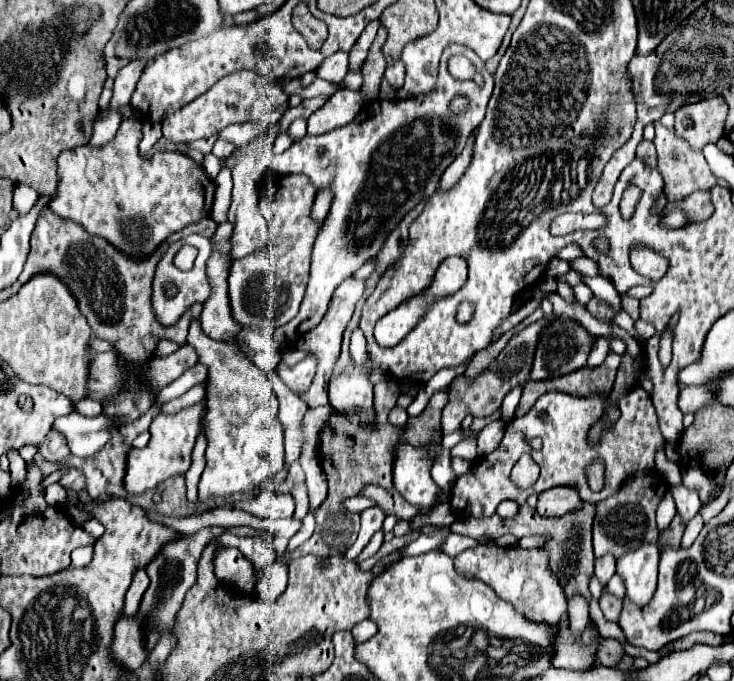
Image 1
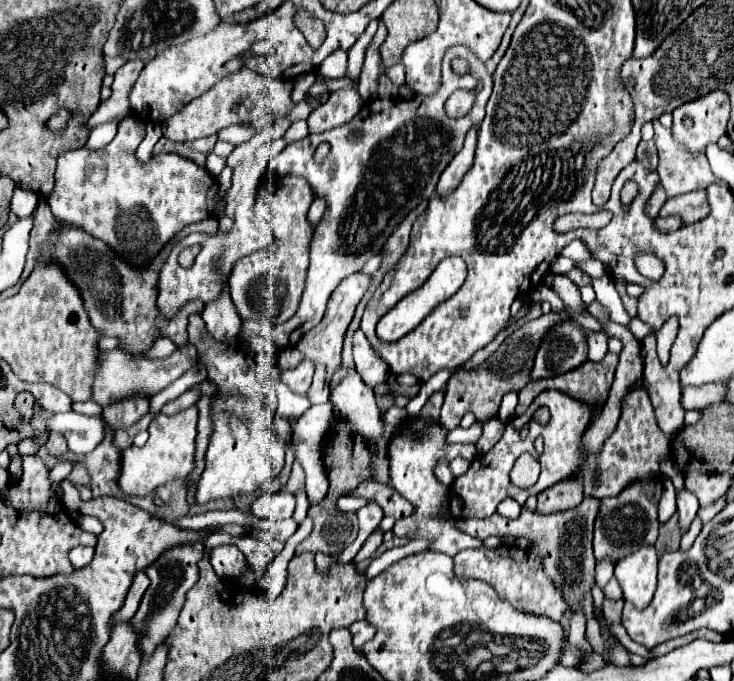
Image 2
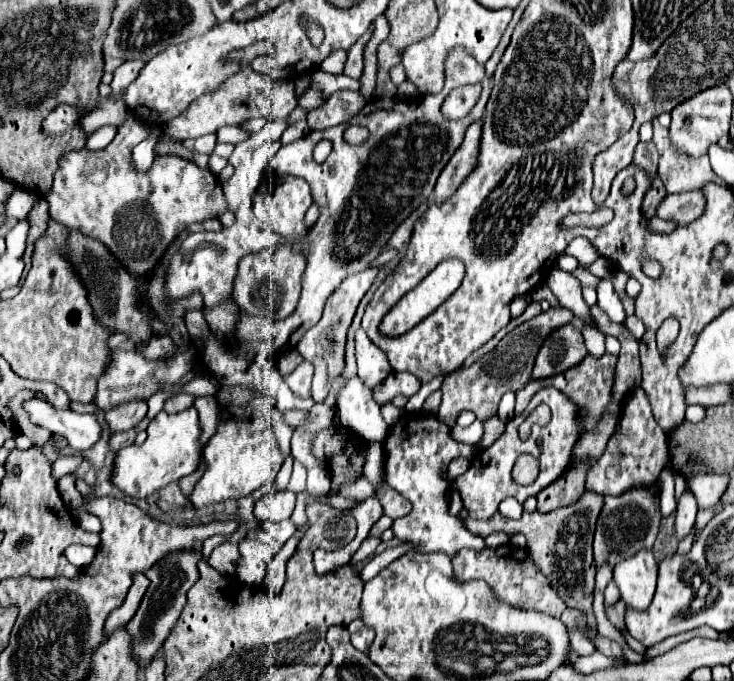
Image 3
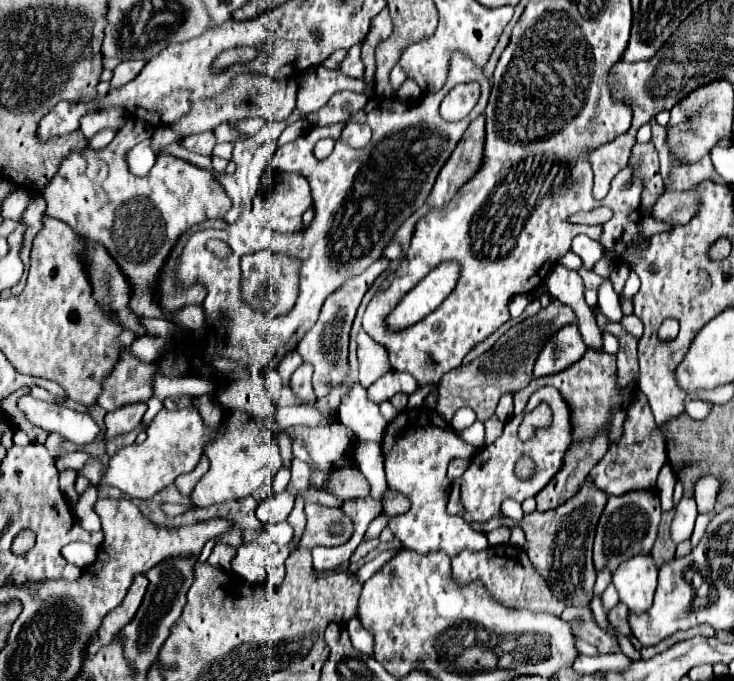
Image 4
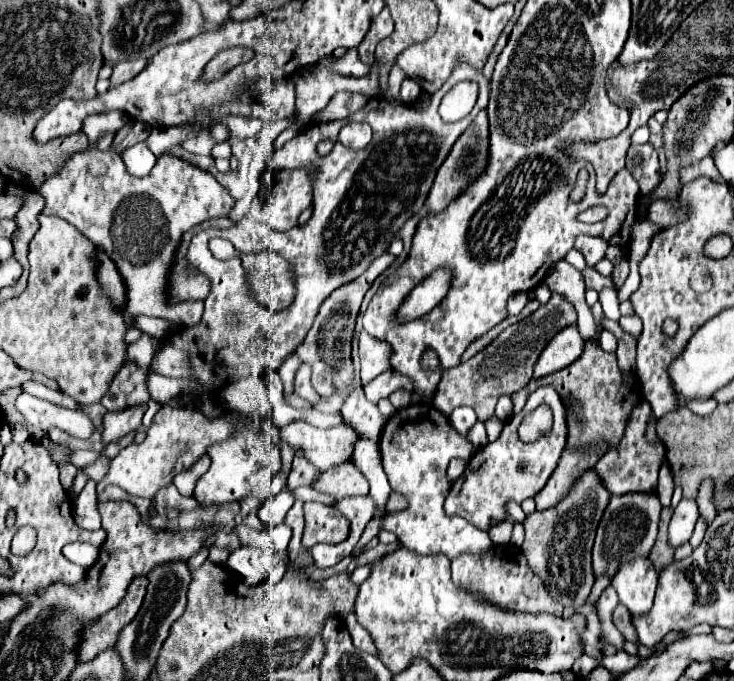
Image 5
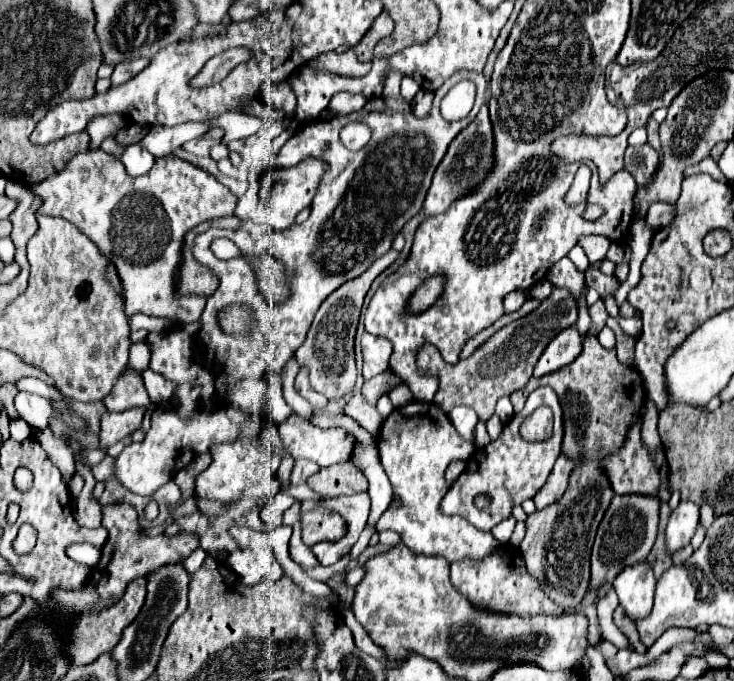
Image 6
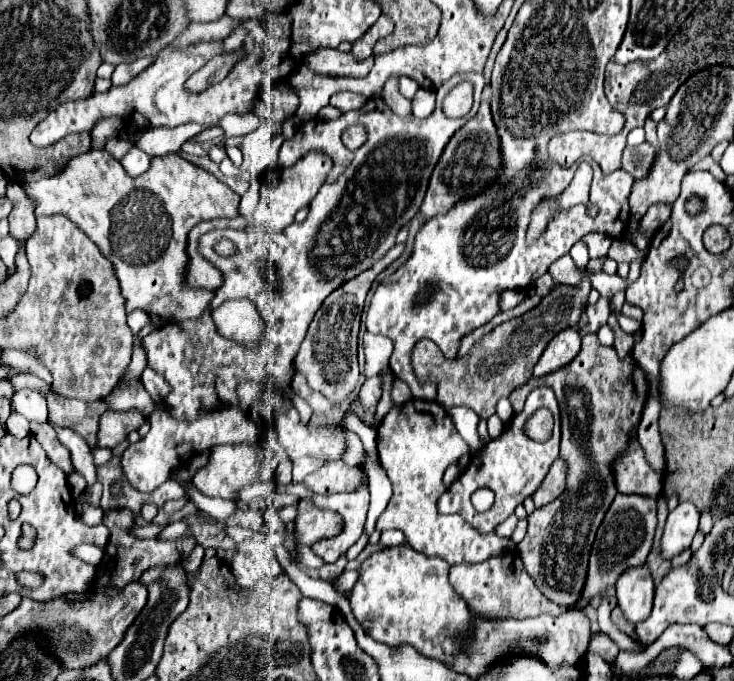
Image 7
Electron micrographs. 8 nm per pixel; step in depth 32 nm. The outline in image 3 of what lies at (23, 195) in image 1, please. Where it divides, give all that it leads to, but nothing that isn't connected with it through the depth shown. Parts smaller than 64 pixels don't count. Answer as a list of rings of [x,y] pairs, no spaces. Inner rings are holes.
[[[18,186],[14,190],[14,194],[10,196],[10,200],[6,202],[6,216],[8,218],[18,218],[18,220],[26,218],[36,200],[38,200],[38,196],[34,192]]]

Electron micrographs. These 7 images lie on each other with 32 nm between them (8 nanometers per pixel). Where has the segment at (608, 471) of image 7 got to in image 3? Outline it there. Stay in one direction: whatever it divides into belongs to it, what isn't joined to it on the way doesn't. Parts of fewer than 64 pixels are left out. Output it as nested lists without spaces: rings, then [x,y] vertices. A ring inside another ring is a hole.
[[[604,354],[604,358],[596,360],[596,358],[588,358],[586,362],[580,362],[580,366],[574,366],[572,370],[566,370],[560,376],[552,376],[552,378],[542,378],[542,380],[530,380],[528,386],[524,390],[520,390],[516,394],[516,404],[514,413],[520,415],[526,406],[528,406],[528,392],[538,392],[544,386],[552,386],[558,388],[562,394],[566,394],[568,398],[572,398],[572,402],[576,402],[582,408],[582,430],[590,430],[604,414],[604,408],[608,406],[608,398],[612,396],[612,384],[614,384],[614,368],[616,368],[616,356],[614,354]],[[584,492],[580,502],[548,514],[524,512],[520,520],[510,520],[497,512],[488,520],[464,520],[464,526],[468,532],[472,530],[472,534],[478,534],[482,538],[499,531],[506,532],[508,536],[524,534],[528,540],[528,552],[536,558],[536,566],[540,566],[542,574],[550,578],[552,588],[560,594],[560,598],[568,606],[586,612],[588,618],[594,618],[592,590],[594,590],[596,564],[592,558],[592,538],[602,502],[604,498],[600,498],[598,494]]]

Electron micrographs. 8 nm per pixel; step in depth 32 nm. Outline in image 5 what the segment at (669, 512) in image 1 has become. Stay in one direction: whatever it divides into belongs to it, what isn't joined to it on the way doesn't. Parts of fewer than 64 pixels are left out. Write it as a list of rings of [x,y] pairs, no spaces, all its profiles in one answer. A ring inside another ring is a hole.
[[[664,464],[664,466],[660,468],[660,478],[658,478],[658,488],[656,488],[658,498],[660,498],[660,502],[662,502],[664,508],[670,507],[671,505],[672,490],[674,490],[672,472],[670,472],[670,466]]]

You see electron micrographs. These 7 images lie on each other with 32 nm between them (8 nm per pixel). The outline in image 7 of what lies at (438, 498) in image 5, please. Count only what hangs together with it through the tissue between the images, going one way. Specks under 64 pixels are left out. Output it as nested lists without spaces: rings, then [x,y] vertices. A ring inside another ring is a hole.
[[[408,402],[404,406],[392,404],[392,410],[378,428],[378,456],[392,482],[394,494],[388,508],[378,518],[376,528],[380,532],[400,530],[404,532],[410,548],[426,556],[440,556],[448,564],[484,562],[484,558],[514,546],[510,538],[478,532],[459,514],[442,515],[438,512],[438,498],[446,492],[442,476],[448,464],[460,460],[466,454],[470,454],[470,446],[456,432],[446,410],[432,414],[428,410],[420,410],[416,402]]]

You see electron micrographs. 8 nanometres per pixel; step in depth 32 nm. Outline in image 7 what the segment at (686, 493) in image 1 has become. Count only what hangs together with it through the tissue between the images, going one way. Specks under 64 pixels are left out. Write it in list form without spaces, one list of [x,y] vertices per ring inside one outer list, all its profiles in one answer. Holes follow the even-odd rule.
[[[680,502],[676,510],[670,512],[664,536],[662,536],[662,556],[674,558],[682,550],[686,550],[698,530],[700,512],[692,502]]]

